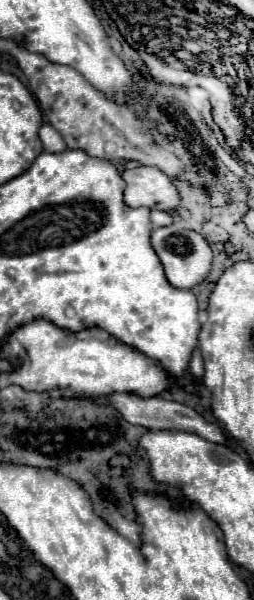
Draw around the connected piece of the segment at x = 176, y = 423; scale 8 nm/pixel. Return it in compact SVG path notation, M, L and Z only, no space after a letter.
M113 393L101 401L107 401L111 403L123 417L125 421L133 423L133 425L143 425L147 429L165 429L165 431L185 431L185 433L195 433L207 441L213 441L213 443L219 443L219 445L227 445L227 433L223 431L223 427L219 423L211 423L207 421L203 415L199 415L195 409L187 407L187 405L181 405L181 403L175 403L175 401L165 401L161 397L149 397L149 399L143 399L143 397L137 397L137 395L131 395L131 393Z

